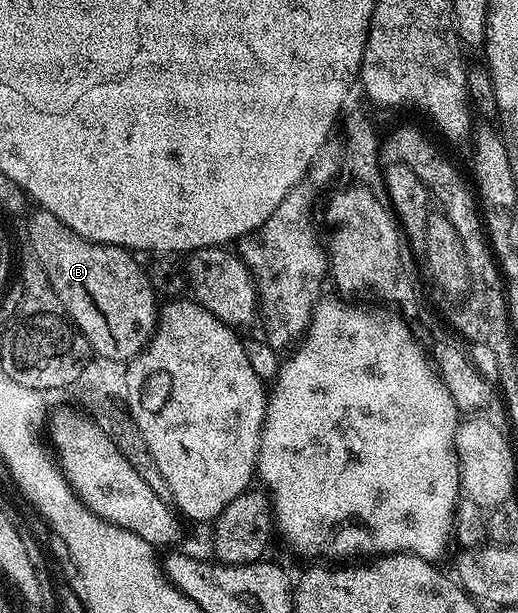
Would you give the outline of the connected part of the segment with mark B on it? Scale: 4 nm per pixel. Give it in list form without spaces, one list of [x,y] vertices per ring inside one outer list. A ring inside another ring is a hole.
[[[43,209],[37,210],[32,216],[35,220],[32,223],[32,238],[35,242],[30,247],[42,269],[46,269],[54,293],[58,293],[58,301],[62,301],[66,313],[72,318],[74,325],[78,325],[97,356],[127,364],[129,359],[133,359],[147,347],[156,332],[158,296],[150,285],[147,270],[143,266],[140,268],[140,263],[136,260],[139,258],[127,247],[90,241],[74,233],[74,229]]]

